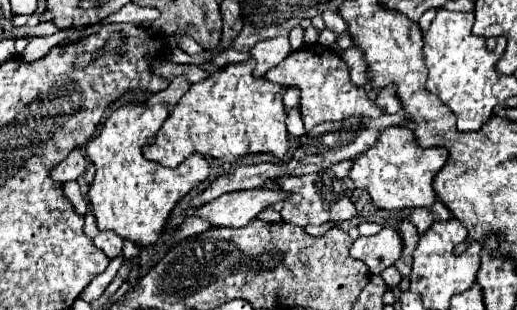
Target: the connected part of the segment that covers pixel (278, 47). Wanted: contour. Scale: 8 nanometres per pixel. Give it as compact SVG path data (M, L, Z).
M276 37L270 41L263 43L263 53L261 53L261 45L255 45L251 55L257 59L257 67L253 71L255 77L263 77L267 67L278 65L289 53L292 48L289 44L288 37Z

